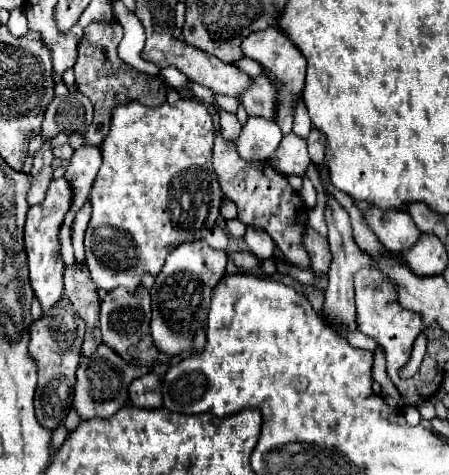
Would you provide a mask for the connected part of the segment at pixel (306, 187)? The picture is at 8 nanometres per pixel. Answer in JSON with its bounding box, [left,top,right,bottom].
[299,174,317,208]

